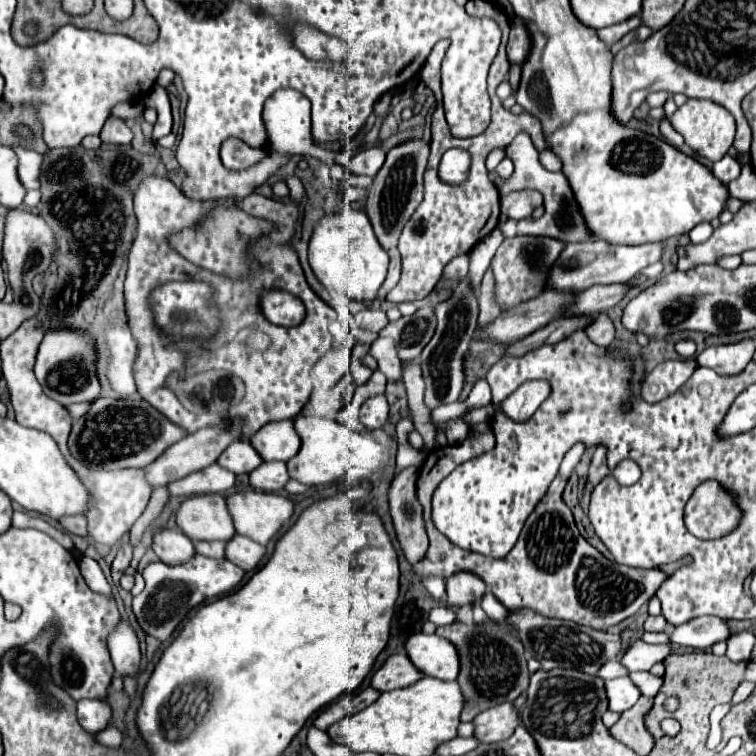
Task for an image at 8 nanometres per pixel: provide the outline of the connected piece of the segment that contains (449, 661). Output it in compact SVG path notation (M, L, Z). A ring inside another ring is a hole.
M418 632L406 640L406 654L426 676L434 676L440 680L456 680L458 676L458 652L446 638Z

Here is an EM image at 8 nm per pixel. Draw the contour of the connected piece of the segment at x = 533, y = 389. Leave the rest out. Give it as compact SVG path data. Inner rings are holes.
M530 380L502 402L502 410L516 422L532 418L538 406L548 398L550 384L546 380Z

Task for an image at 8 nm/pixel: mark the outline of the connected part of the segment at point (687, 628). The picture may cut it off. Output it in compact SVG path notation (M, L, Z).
M700 616L668 630L668 640L672 644L696 648L696 650L704 650L720 640L726 640L728 636L730 630L726 622L714 616Z

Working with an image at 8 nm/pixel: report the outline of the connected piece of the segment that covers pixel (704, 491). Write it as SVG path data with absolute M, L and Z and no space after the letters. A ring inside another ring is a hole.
M704 482L684 509L684 521L688 531L700 539L713 540L728 534L738 524L740 510L734 506L730 494L716 482Z

